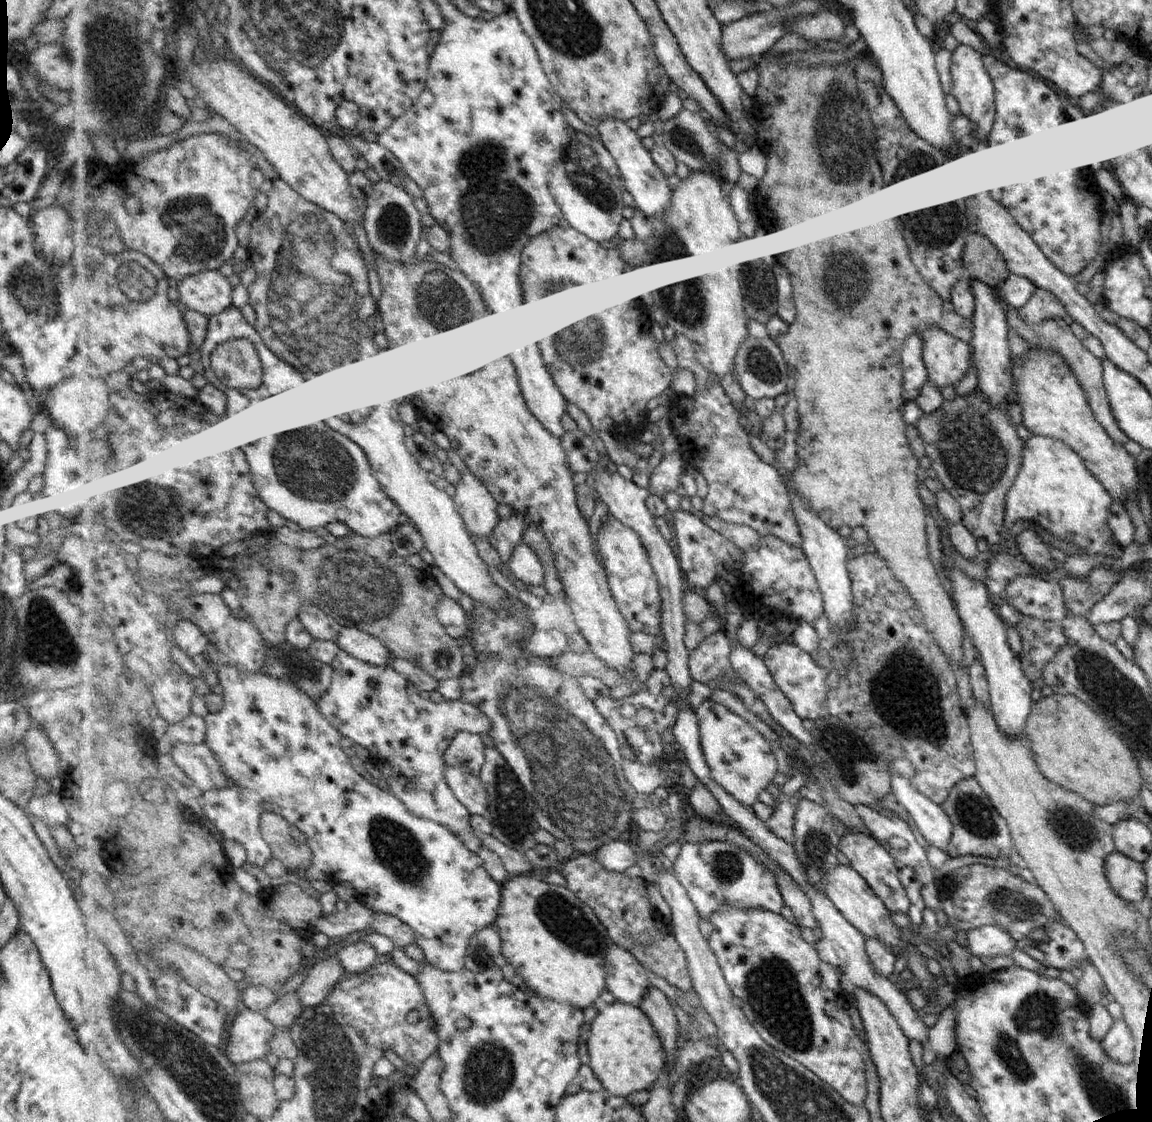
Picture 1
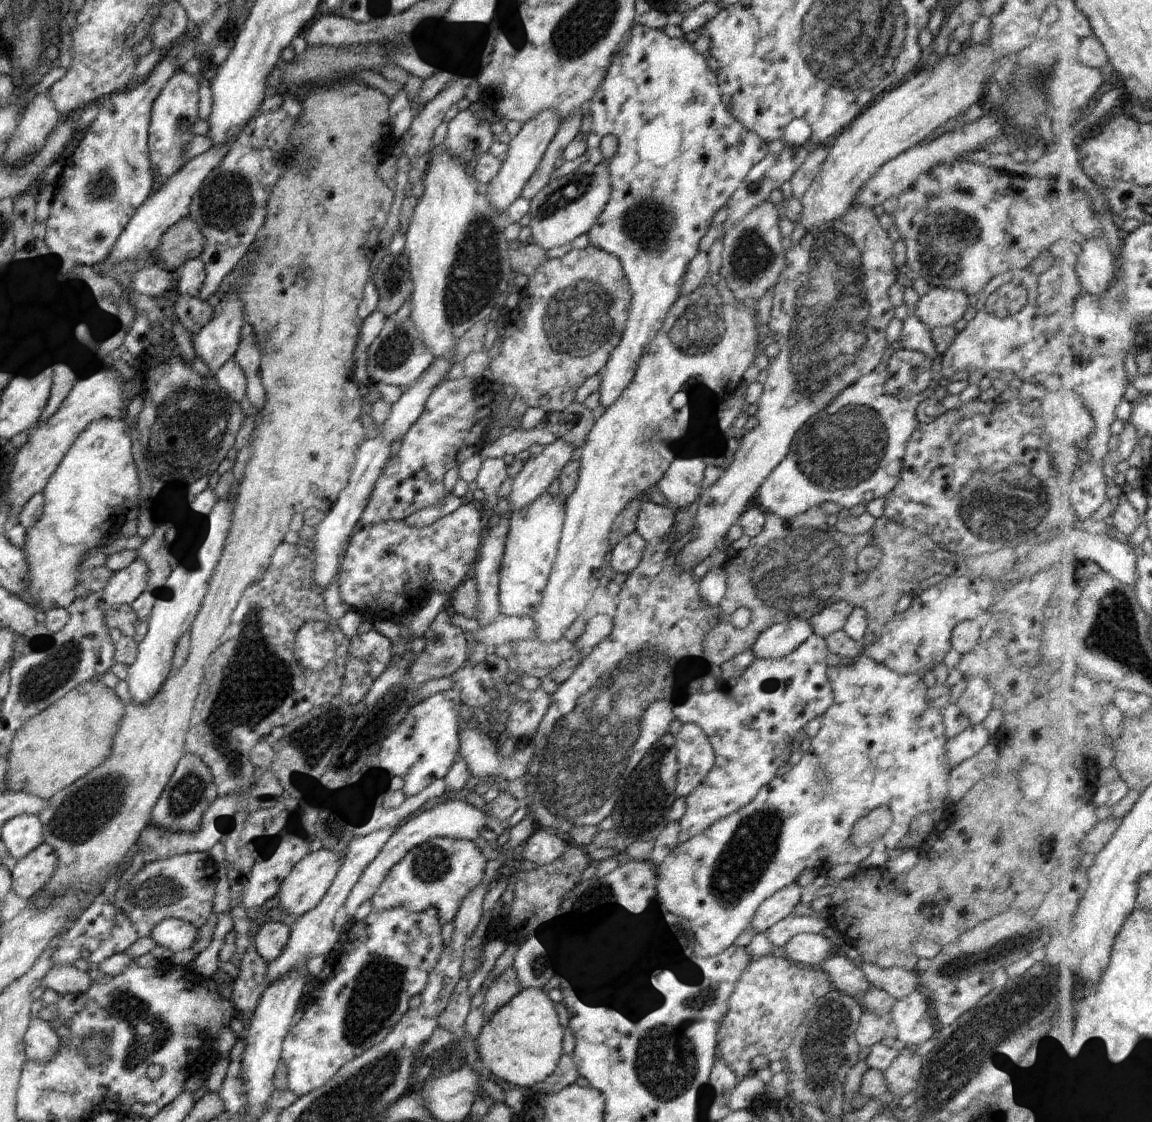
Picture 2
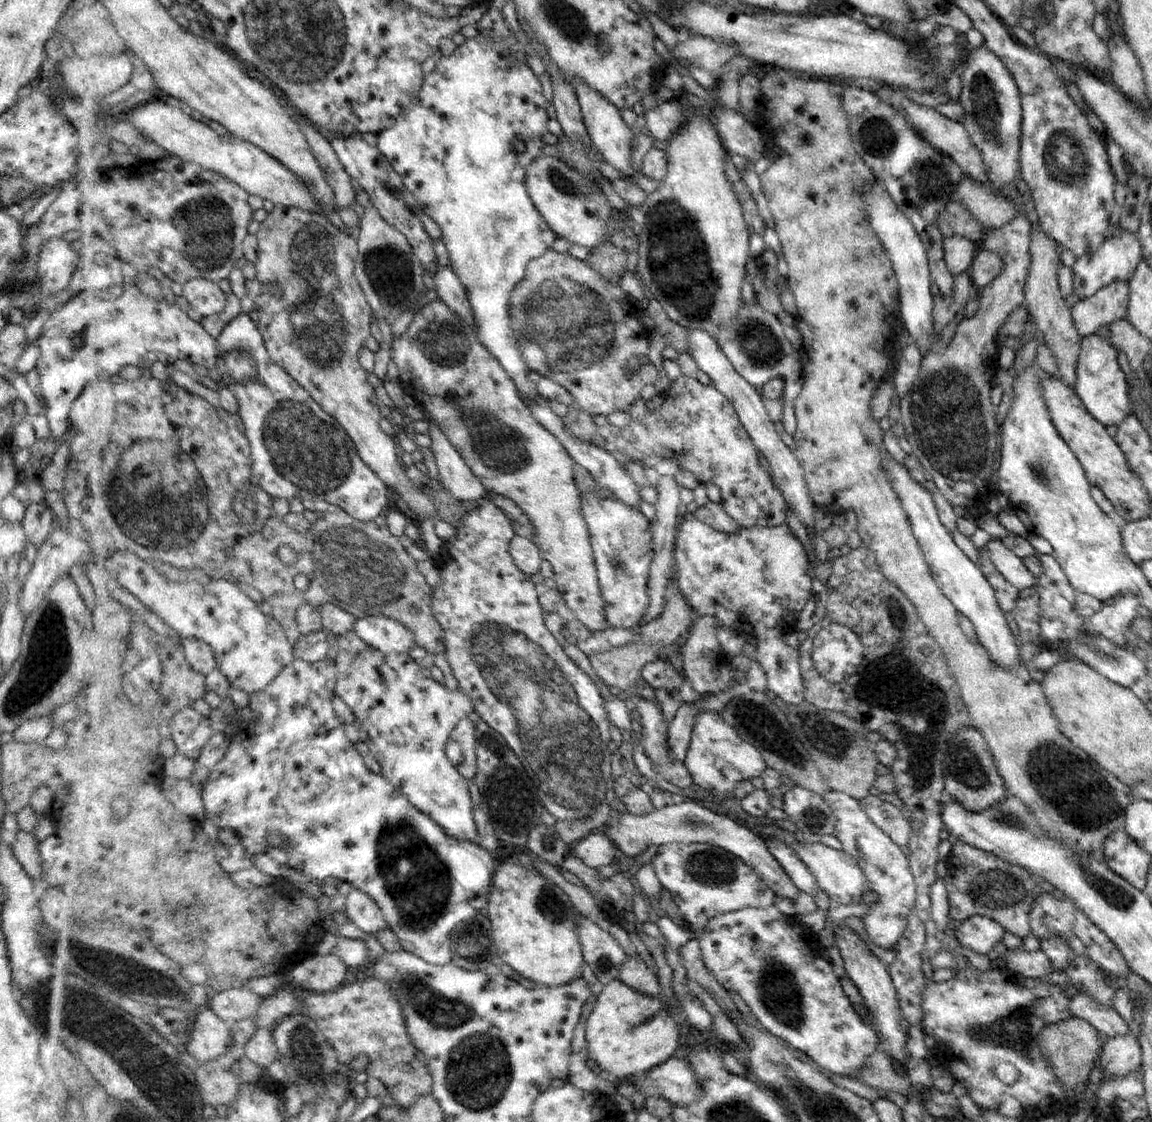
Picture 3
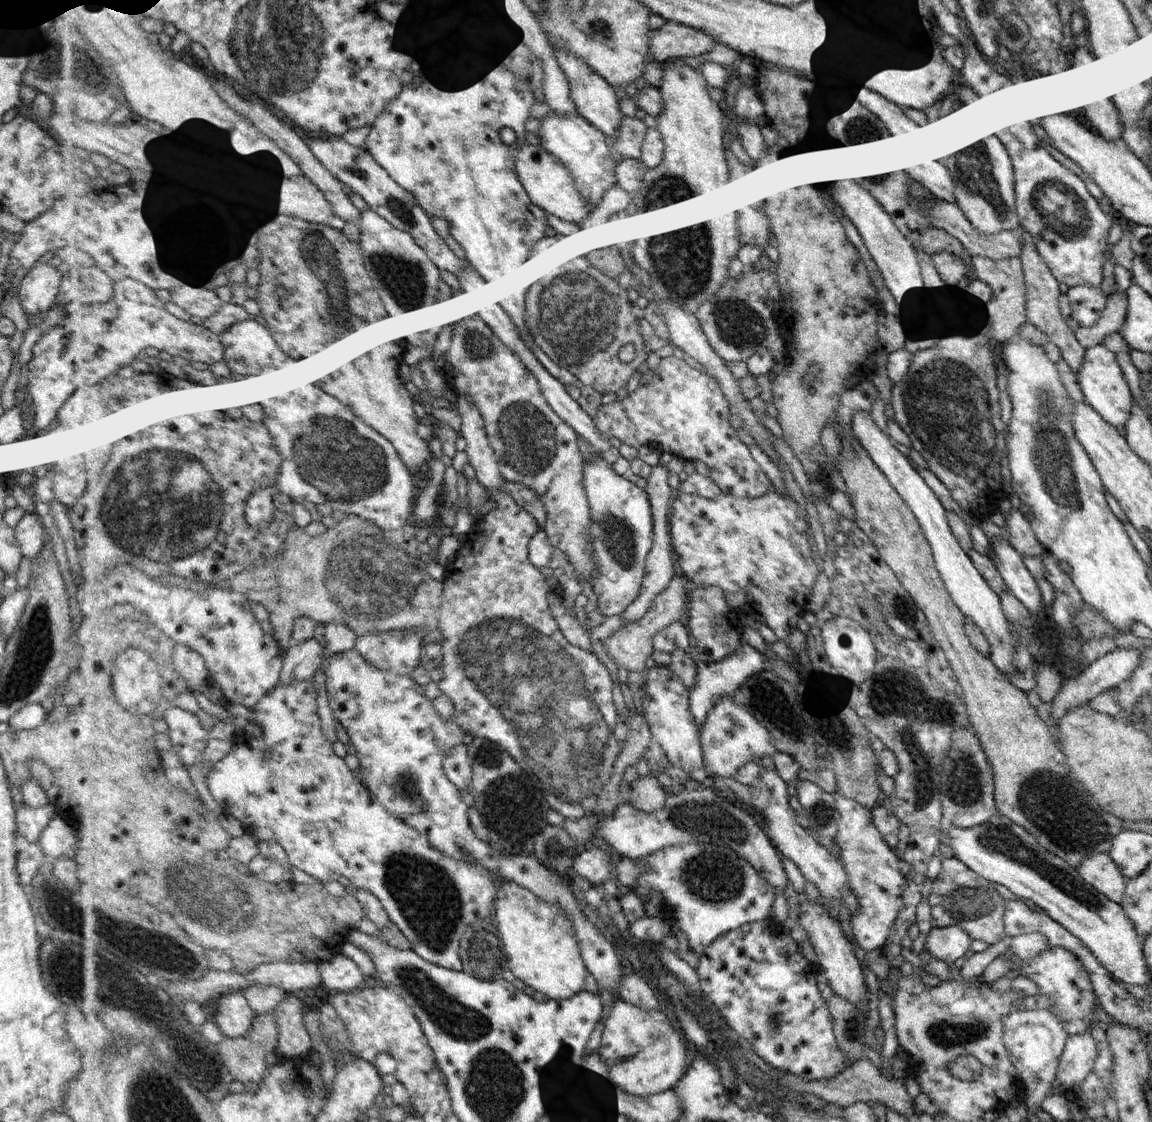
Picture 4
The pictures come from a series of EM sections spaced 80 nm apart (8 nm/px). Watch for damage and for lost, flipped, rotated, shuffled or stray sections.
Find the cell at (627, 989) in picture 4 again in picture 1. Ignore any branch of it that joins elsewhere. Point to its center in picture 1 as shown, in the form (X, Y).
(654, 1004)

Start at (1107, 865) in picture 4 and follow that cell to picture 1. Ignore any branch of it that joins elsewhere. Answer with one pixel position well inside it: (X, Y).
(1126, 875)

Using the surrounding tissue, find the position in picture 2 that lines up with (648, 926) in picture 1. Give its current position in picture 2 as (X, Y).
(506, 918)

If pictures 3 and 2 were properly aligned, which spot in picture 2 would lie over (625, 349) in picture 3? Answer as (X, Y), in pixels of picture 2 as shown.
(530, 341)

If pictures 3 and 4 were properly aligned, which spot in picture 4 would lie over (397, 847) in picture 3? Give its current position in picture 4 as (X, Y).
(398, 859)

